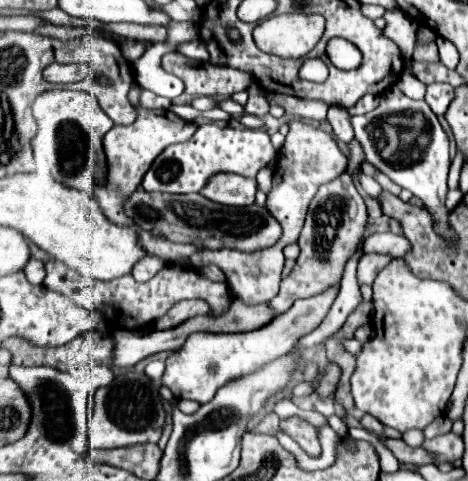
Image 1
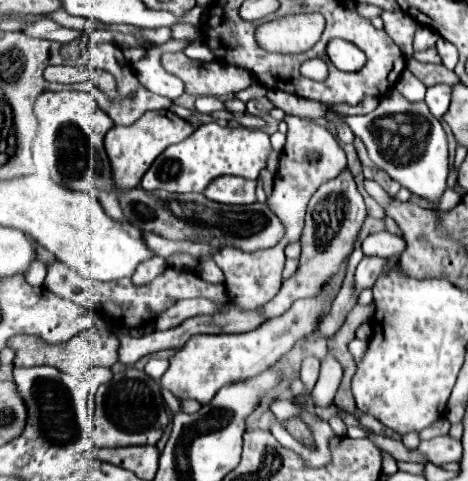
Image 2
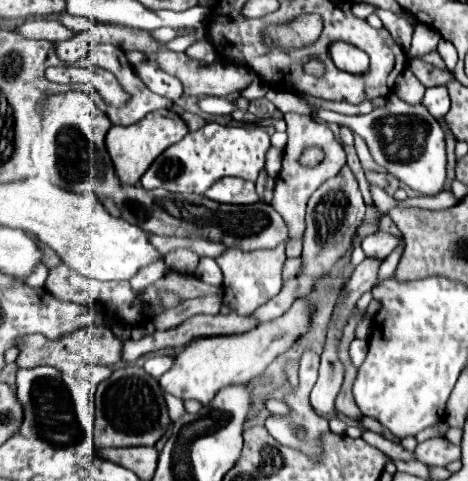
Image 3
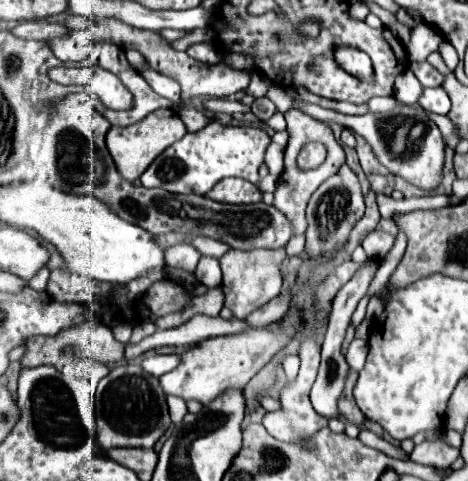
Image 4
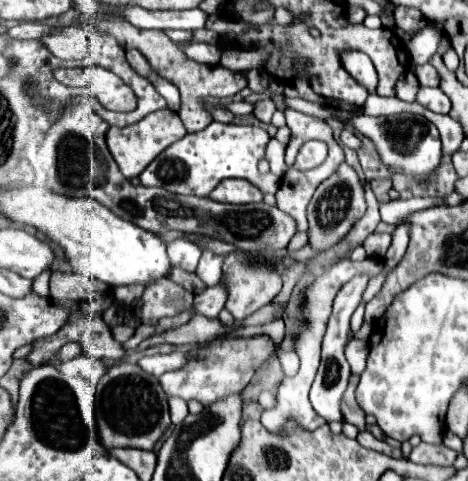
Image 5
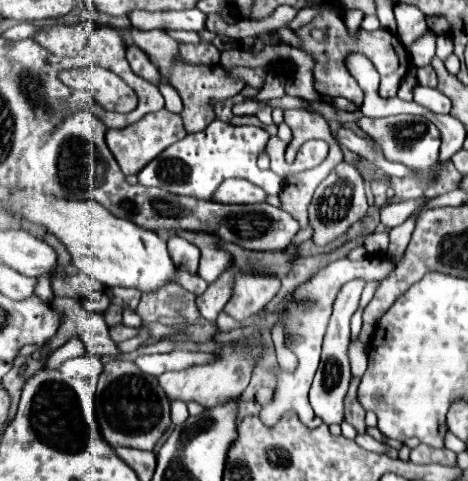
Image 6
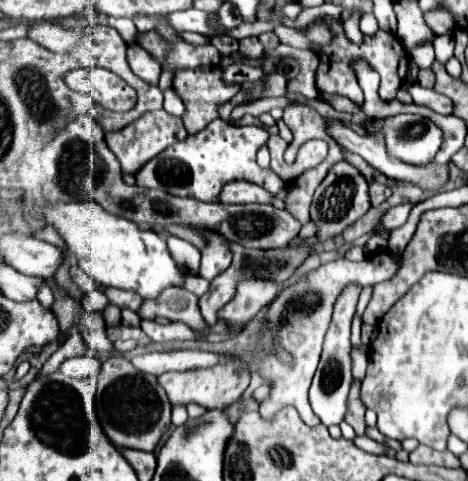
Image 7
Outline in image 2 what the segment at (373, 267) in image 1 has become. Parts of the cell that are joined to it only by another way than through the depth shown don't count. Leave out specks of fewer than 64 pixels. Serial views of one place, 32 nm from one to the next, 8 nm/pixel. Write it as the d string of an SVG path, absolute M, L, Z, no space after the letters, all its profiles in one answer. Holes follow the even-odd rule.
M364 256L356 268L356 292L362 292L362 288L372 288L376 278L380 276L382 268L386 266L388 258L380 256Z

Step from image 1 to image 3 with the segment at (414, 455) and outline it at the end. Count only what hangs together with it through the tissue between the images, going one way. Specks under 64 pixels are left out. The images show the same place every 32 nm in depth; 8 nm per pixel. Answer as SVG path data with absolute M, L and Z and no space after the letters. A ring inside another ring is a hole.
M364 430L364 436L362 436L362 438L364 438L368 444L376 446L378 450L382 450L382 452L384 452L388 458L392 458L392 460L404 460L404 462L414 460L414 452L404 450L400 442L392 442L392 440L388 440L388 438L380 436L380 434L370 432L370 430Z

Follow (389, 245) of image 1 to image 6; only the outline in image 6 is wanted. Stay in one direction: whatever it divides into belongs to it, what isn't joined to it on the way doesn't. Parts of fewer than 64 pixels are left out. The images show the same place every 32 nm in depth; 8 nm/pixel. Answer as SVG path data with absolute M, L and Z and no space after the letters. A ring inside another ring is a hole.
M374 232L374 234L366 236L366 240L364 240L364 248L366 248L368 254L386 254L386 250L388 250L388 242L390 242L388 232L384 232L384 234Z

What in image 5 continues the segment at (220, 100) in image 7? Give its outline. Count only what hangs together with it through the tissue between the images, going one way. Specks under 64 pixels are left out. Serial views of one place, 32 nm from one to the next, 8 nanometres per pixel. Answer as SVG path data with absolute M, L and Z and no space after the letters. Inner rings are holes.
M96 18L92 22L94 22L98 34L110 34L124 48L140 50L146 56L146 60L150 62L150 66L154 68L154 72L158 72L160 76L172 80L180 88L181 108L178 115L180 120L184 122L188 132L198 132L198 130L206 128L213 121L205 103L206 98L230 98L230 96L234 96L236 92L240 92L240 90L244 90L248 86L246 76L240 74L240 72L232 72L232 70L228 70L228 68L224 68L220 64L216 64L216 66L198 64L198 62L186 58L186 54L176 46L176 42L172 42L160 30L140 30L140 28L134 28L128 22L112 20L112 18L110 20Z

